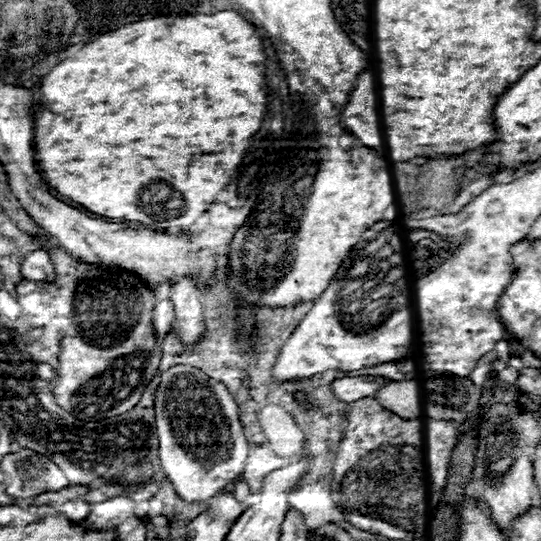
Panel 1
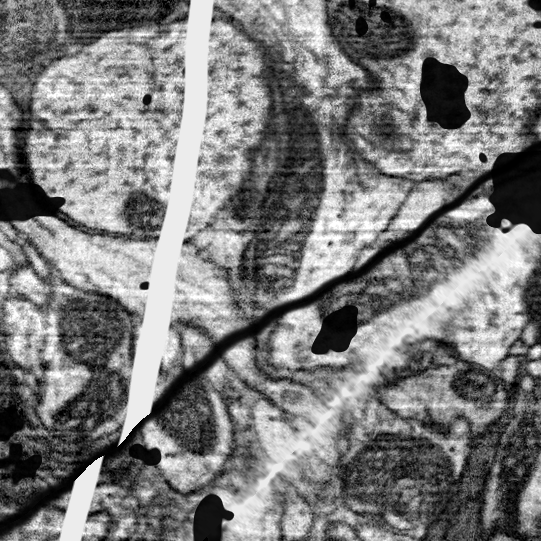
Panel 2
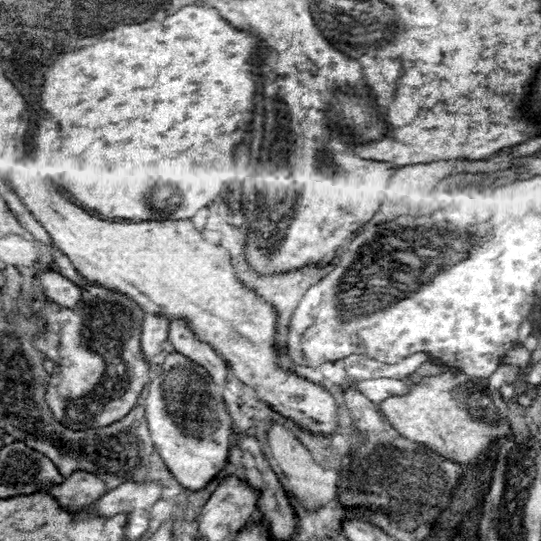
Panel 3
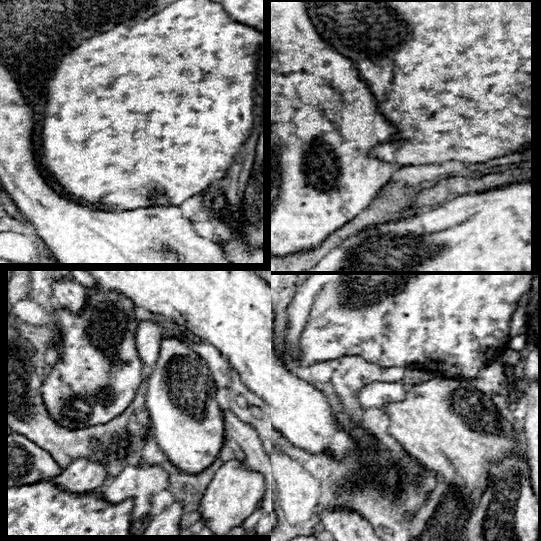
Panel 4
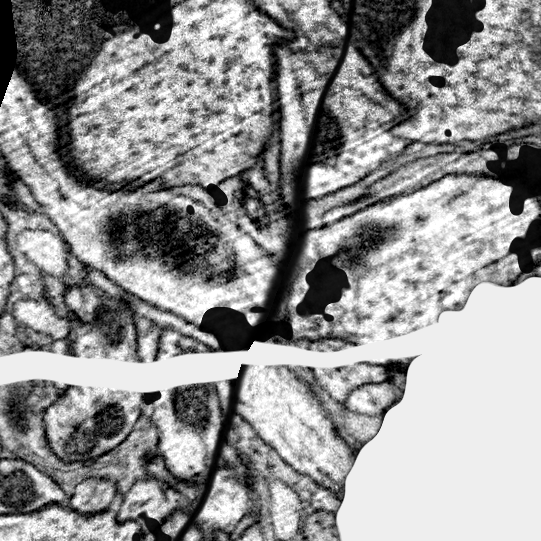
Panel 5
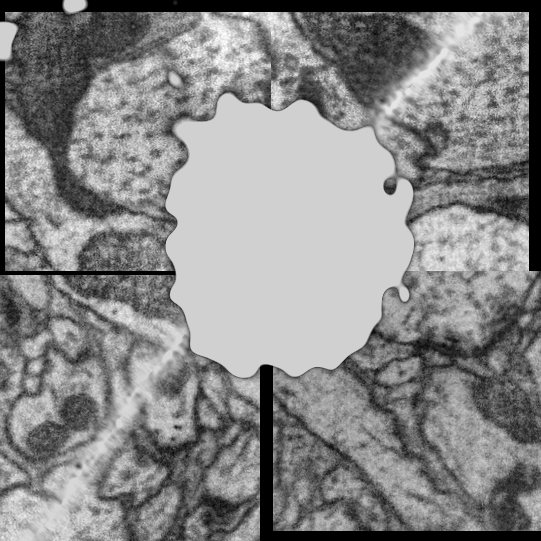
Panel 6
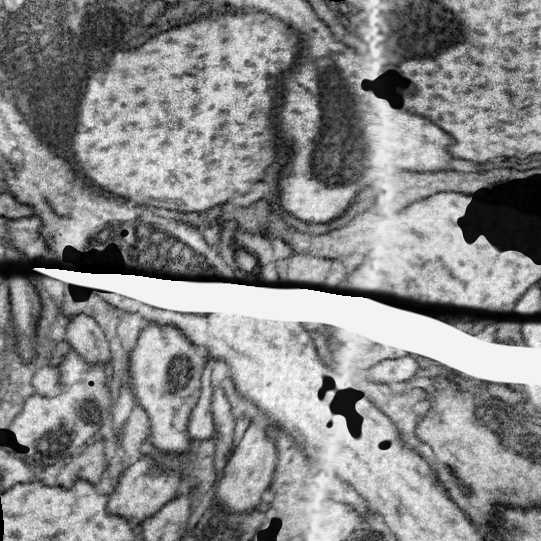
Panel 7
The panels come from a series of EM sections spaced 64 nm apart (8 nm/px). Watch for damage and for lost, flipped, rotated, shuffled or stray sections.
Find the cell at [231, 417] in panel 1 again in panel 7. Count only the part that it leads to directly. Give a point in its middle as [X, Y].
[160, 355]

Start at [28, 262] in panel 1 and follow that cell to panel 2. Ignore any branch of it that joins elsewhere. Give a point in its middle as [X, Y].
[24, 283]

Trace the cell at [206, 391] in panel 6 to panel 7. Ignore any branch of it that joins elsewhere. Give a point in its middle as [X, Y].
[225, 424]

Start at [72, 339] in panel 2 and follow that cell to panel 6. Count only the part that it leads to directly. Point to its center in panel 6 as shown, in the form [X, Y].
[73, 402]

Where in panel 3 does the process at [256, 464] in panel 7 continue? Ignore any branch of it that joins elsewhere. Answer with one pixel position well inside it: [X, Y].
[232, 504]

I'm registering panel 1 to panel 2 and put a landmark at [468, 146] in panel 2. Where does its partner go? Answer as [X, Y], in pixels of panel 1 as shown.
[439, 132]

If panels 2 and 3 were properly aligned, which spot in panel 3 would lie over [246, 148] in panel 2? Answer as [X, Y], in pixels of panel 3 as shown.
[226, 135]

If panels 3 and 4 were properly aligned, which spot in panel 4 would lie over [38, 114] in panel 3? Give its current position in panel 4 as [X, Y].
[37, 106]

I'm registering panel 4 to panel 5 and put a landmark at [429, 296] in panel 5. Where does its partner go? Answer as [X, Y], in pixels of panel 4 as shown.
[442, 318]

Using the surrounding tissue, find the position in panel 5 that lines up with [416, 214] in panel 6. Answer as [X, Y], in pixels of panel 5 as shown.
[409, 188]

